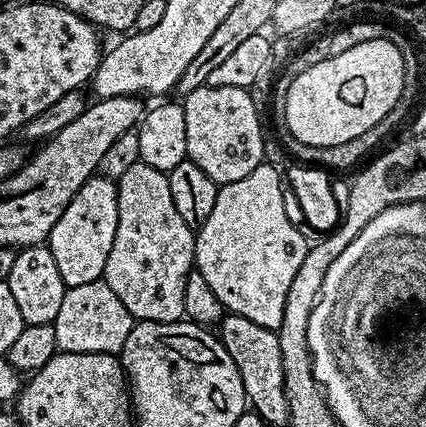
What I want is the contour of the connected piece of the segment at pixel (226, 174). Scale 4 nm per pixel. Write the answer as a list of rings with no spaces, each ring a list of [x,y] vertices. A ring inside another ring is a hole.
[[[234,86],[202,87],[183,97],[186,114],[186,146],[193,160],[219,186],[246,178],[265,159],[264,132],[256,113],[253,93]]]

